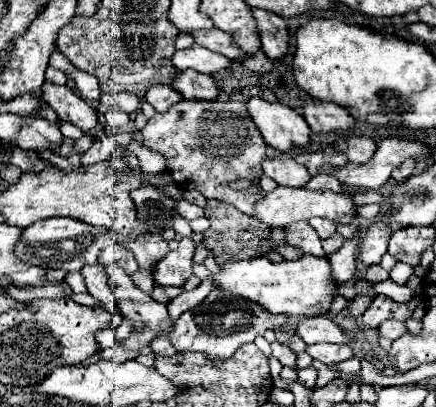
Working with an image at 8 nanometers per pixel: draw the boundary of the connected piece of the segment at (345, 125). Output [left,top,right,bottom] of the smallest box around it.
[303,101,355,133]

